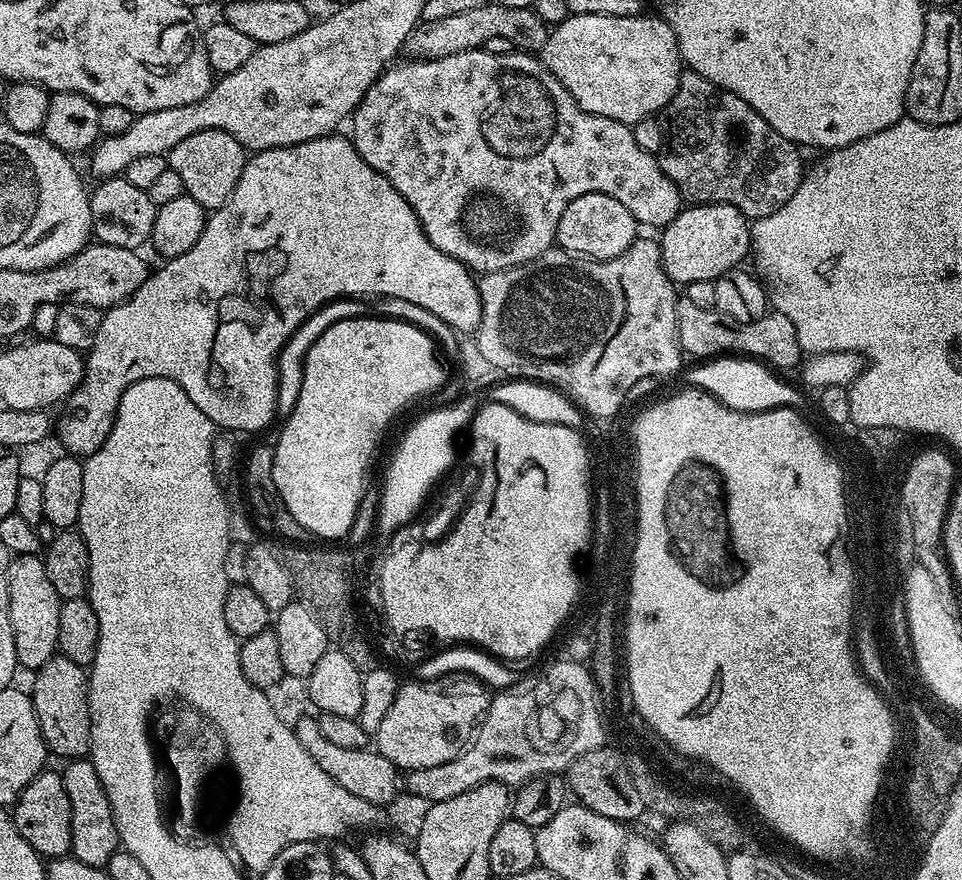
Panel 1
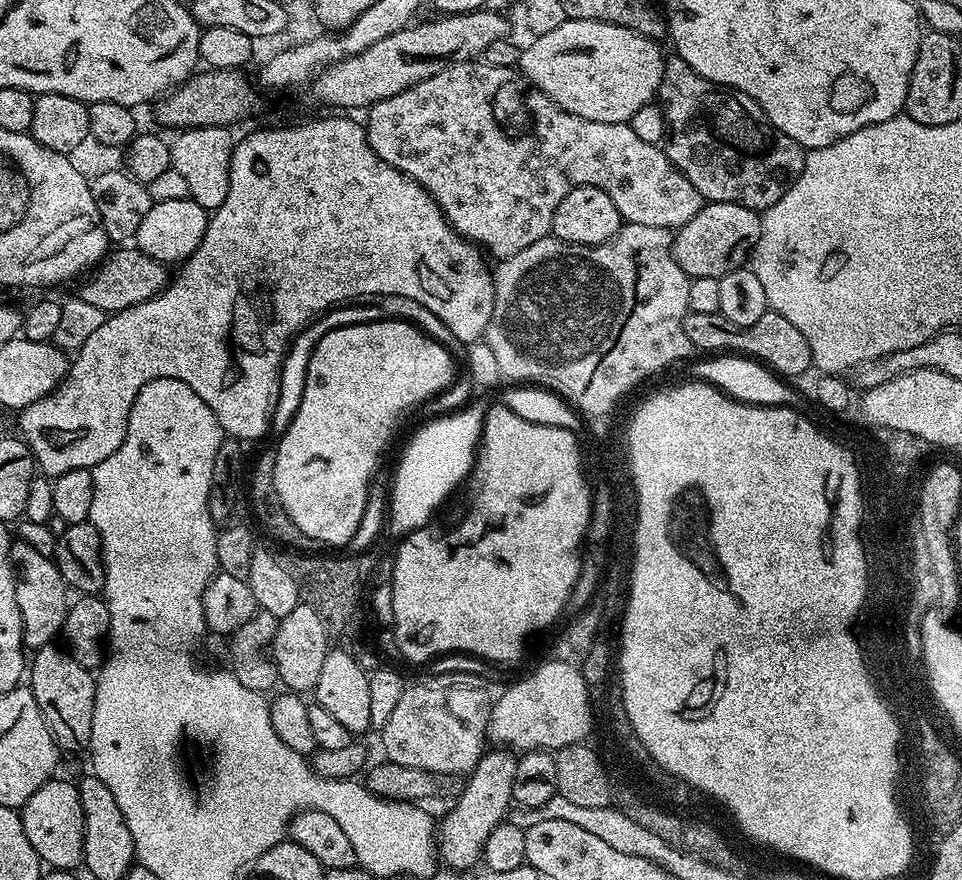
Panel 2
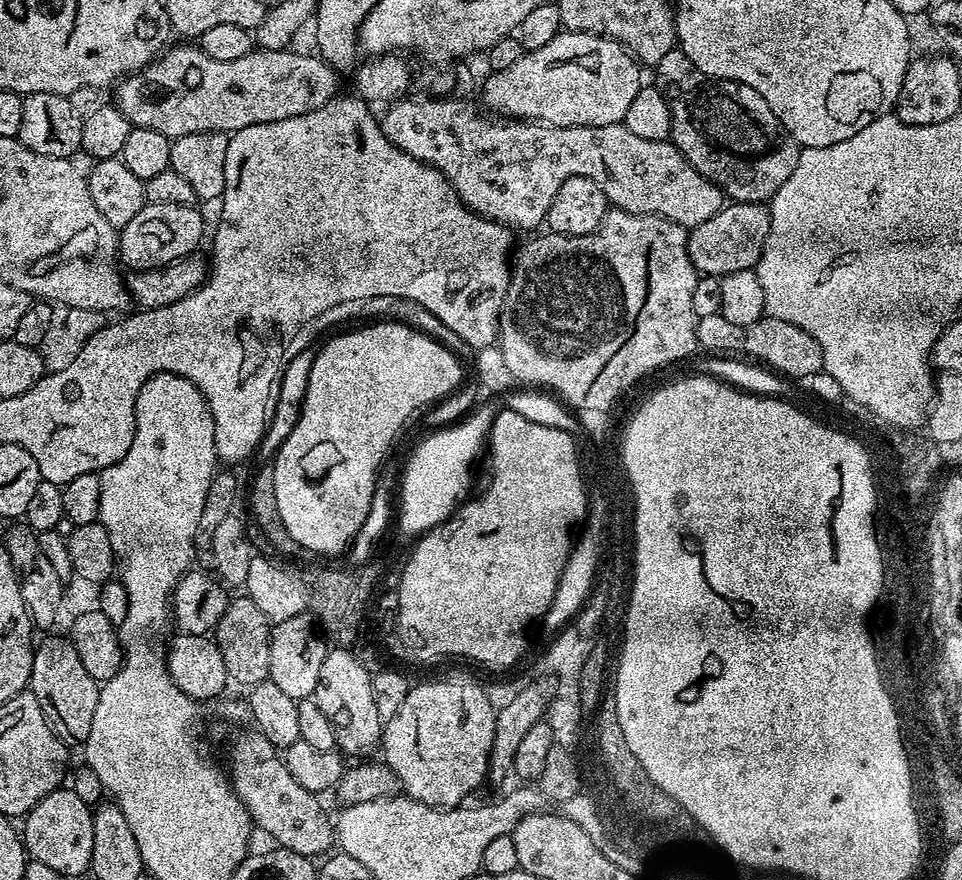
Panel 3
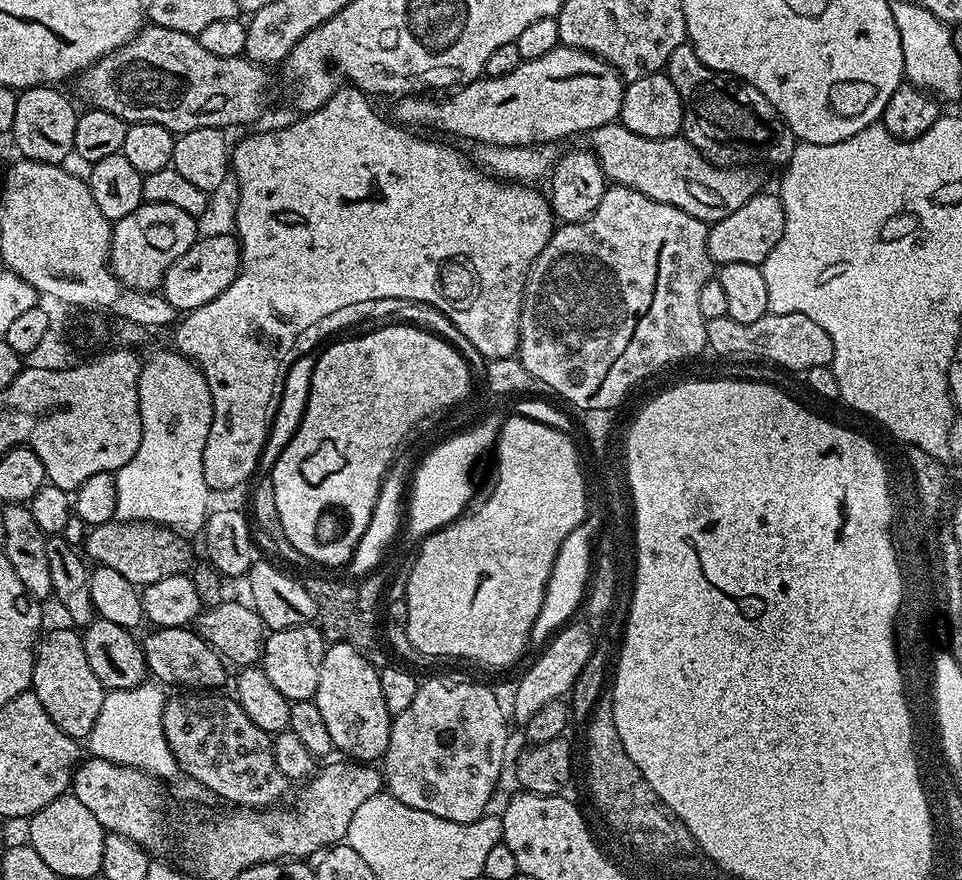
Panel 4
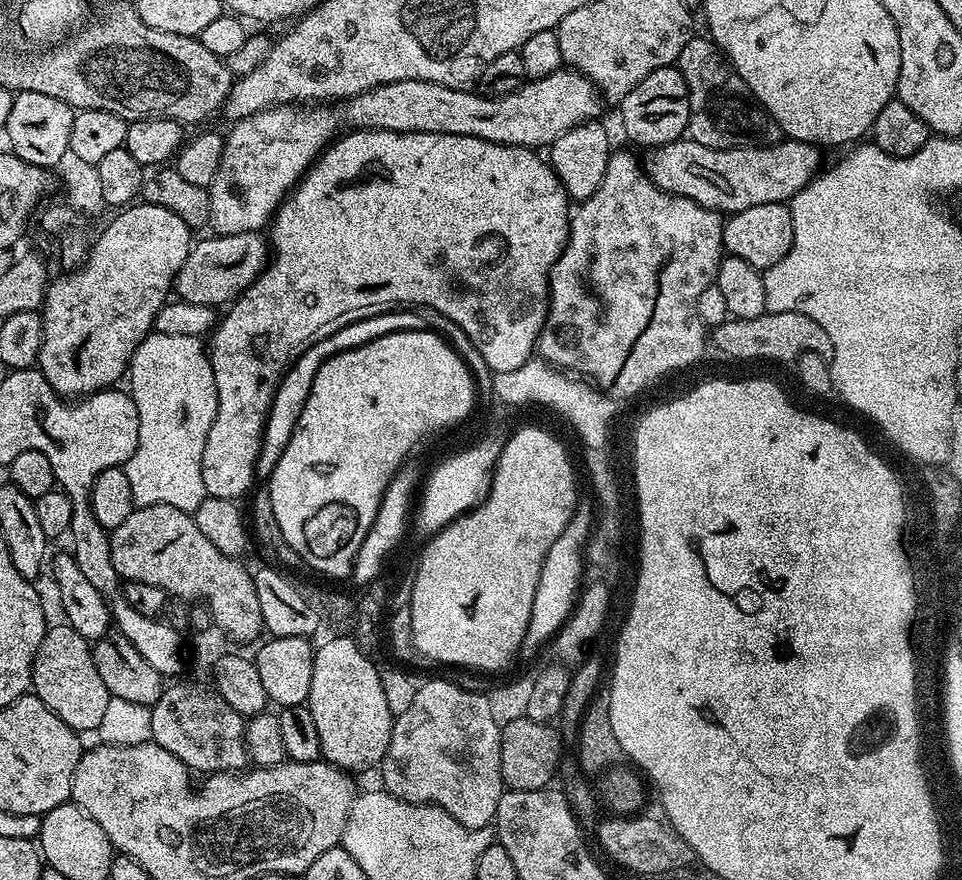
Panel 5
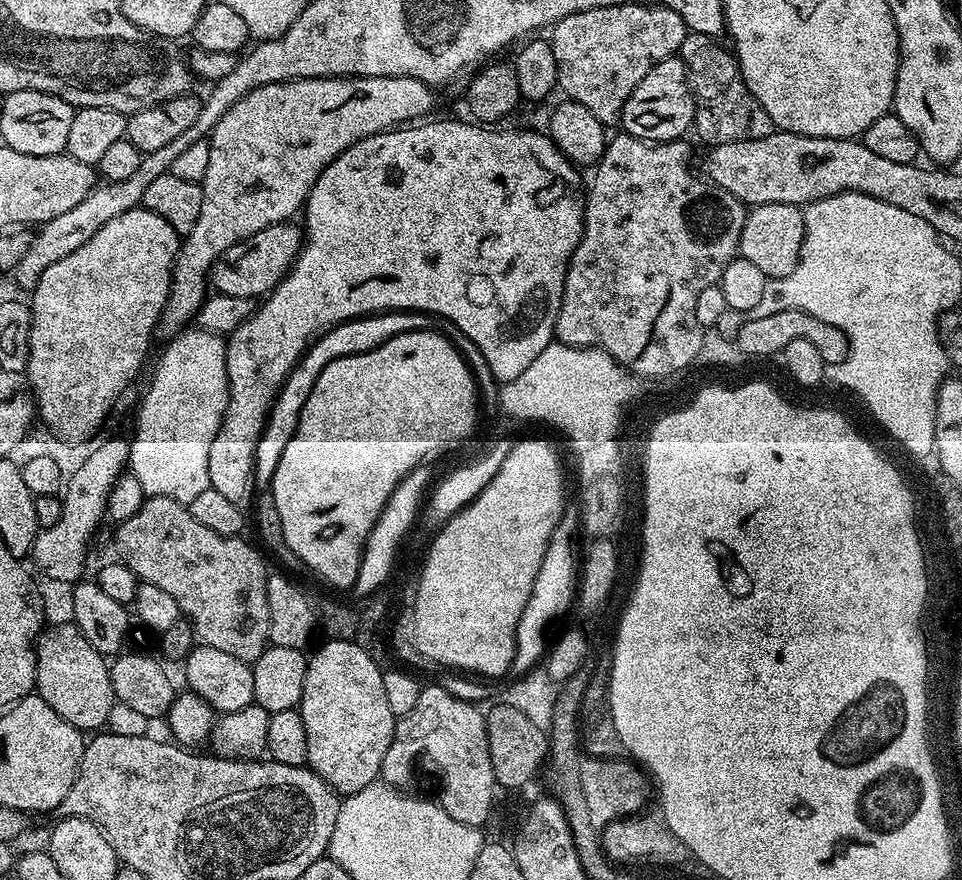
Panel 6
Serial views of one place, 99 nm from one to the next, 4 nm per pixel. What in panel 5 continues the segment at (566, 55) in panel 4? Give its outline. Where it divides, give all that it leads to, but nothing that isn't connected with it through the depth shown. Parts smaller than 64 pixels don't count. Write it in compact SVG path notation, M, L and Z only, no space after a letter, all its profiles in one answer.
M567 66L546 74L537 80L527 82L504 96L481 94L476 90L451 88L438 82L425 80L403 80L390 82L377 88L366 90L357 96L325 106L316 102L311 106L299 103L279 104L276 108L263 108L262 111L235 121L224 136L222 158L218 162L218 174L210 182L210 218L208 224L217 236L260 232L275 216L277 208L288 193L300 183L305 172L315 164L320 153L331 145L345 130L379 130L381 132L441 132L442 134L462 134L482 138L486 142L498 142L510 146L522 146L533 150L547 149L566 130L597 119L601 114L602 97L596 87L580 72L573 72Z

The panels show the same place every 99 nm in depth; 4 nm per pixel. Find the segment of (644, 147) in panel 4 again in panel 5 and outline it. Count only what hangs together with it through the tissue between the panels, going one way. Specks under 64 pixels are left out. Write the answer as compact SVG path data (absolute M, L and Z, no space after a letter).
M681 138L661 144L653 152L652 165L646 171L662 191L685 196L721 214L791 201L822 168L817 145L787 138L765 148L711 148Z

